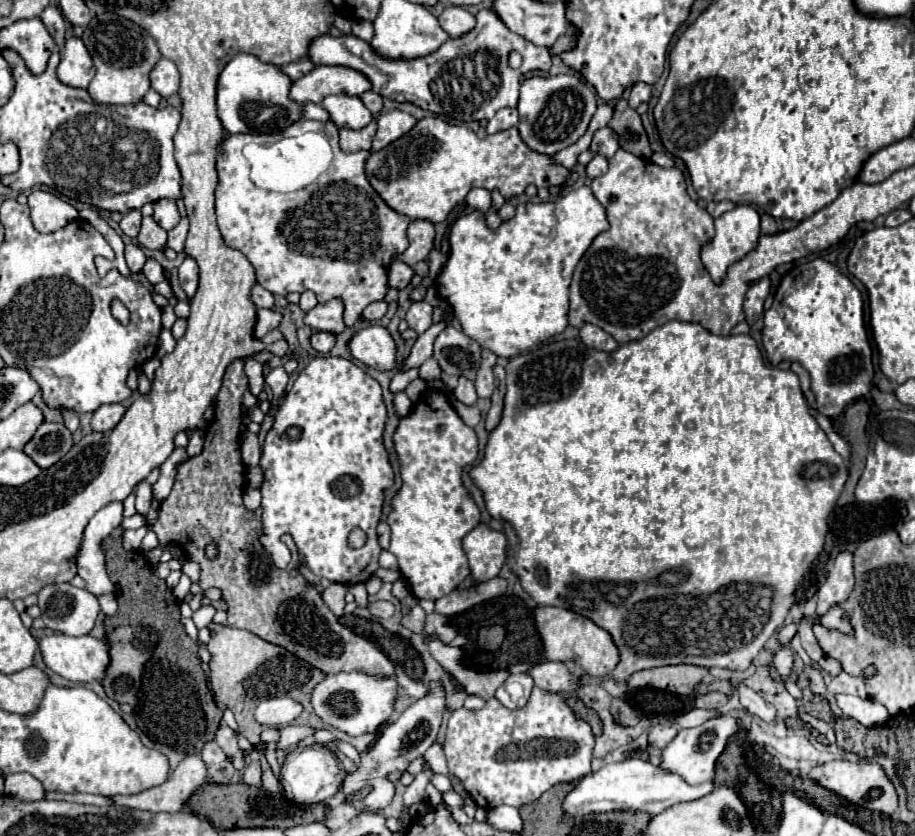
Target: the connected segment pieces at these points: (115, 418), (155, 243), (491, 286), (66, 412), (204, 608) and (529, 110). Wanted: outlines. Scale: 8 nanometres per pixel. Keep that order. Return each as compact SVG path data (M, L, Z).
M119 403L99 407L99 409L93 413L93 419L91 419L91 427L93 427L93 431L105 433L105 431L115 429L115 427L117 427L117 423L123 419L125 411L127 411L127 409L125 409L125 407L121 407Z
M143 217L143 225L141 225L141 233L137 235L139 243L147 249L155 249L155 251L161 251L165 247L165 241L167 241L167 233L163 227L159 227L155 223L153 217Z
M589 185L573 189L557 201L517 205L515 217L507 223L501 223L497 231L489 231L483 215L473 211L471 215L457 219L451 227L451 253L447 265L435 281L437 293L455 309L455 317L463 325L465 335L481 343L481 347L491 349L495 355L511 359L565 331L573 269L593 239L607 229L607 209L597 201Z
M61 407L61 415L63 415L63 423L67 425L69 431L75 431L79 427L79 413L67 407Z
M201 605L201 609L199 611L195 611L193 613L193 621L195 621L195 625L201 629L201 627L207 627L211 621L213 621L213 615L215 615L215 607L213 605Z
M555 75L555 77L529 77L521 83L519 93L519 133L523 141L539 153L555 155L561 149L573 145L587 129L597 107L595 89L589 87L577 75Z

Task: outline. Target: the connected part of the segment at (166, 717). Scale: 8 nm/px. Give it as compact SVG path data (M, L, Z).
M119 525L105 541L105 559L107 573L111 581L121 585L119 613L107 617L109 627L129 625L129 619L143 619L145 625L155 627L159 633L159 647L147 663L147 679L143 679L143 691L139 693L137 705L137 725L147 731L147 735L159 743L167 743L181 753L201 753L203 745L215 739L215 731L221 725L223 711L215 705L213 693L207 687L207 677L201 669L199 647L189 639L181 625L181 601L173 597L165 581L157 579L151 573L151 563L143 557L141 551L127 551L121 545L123 527Z

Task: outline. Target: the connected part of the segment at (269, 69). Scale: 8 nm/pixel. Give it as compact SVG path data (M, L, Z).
M251 53L235 55L219 75L217 83L217 113L227 133L281 133L289 125L301 119L303 105L289 97L293 79L285 75L277 65L263 63Z

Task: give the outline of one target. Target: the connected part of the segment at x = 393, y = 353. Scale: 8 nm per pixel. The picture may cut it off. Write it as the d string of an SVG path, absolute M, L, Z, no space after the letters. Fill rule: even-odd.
M369 325L365 329L355 331L353 339L349 341L349 349L355 359L373 369L391 371L399 367L397 345L391 333L381 325Z

